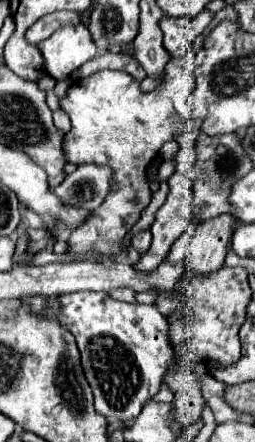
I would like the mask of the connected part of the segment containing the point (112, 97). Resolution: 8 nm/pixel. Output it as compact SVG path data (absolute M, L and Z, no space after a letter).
M188 52L182 58L171 58L170 63L166 65L166 81L150 91L144 93L140 89L140 81L136 81L130 73L126 71L112 71L112 69L104 69L98 71L90 77L78 79L80 83L74 83L68 89L68 95L60 101L60 107L70 115L72 121L72 129L66 135L66 157L70 163L106 163L114 169L116 173L116 181L118 187L110 193L110 197L104 201L102 207L98 207L98 221L90 221L90 225L82 225L82 229L74 231L68 239L70 243L70 251L72 253L86 253L88 249L100 251L100 245L104 251L100 253L120 253L118 243L122 241L122 237L126 235L126 231L132 229L132 225L140 219L140 213L148 207L150 199L152 199L152 191L148 187L146 181L146 169L148 165L154 161L154 157L158 155L158 151L162 149L162 145L166 141L172 141L176 135L182 133L182 117L178 115L174 101L180 95L190 95L194 91L194 70L195 70L195 52Z

